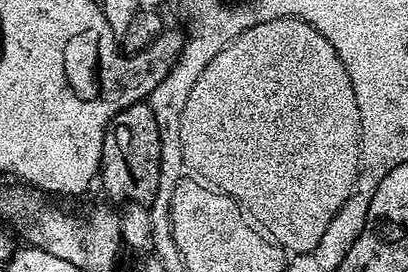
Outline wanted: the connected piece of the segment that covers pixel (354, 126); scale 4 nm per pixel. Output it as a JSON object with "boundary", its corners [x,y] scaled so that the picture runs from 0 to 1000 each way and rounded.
{"boundary":[[[728,63],[667,66],[652,85],[615,92],[608,110],[583,129],[583,143],[559,154],[515,232],[505,232],[505,261],[485,276],[485,305],[466,335],[456,364],[456,393],[446,393],[441,426],[446,452],[446,585],[463,625],[473,621],[488,662],[517,691],[571,724],[578,750],[605,783],[620,816],[664,882],[674,886],[708,934],[733,938],[770,923],[779,893],[789,893],[789,864],[799,864],[799,835],[809,835],[809,805],[828,790],[838,746],[863,717],[873,688],[873,658],[887,632],[882,574],[882,426],[877,423],[877,364],[868,349],[868,320],[858,305],[858,276],[848,276],[848,246],[828,217],[819,173],[770,99]]]}

